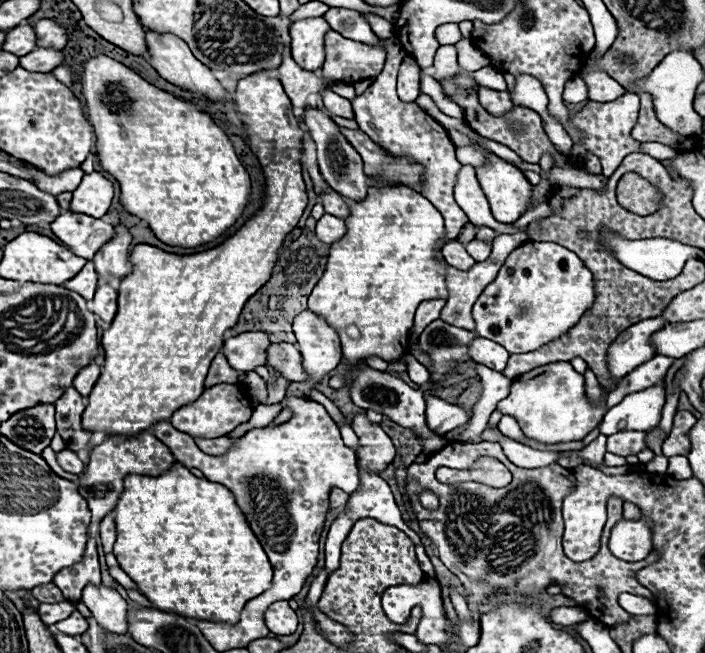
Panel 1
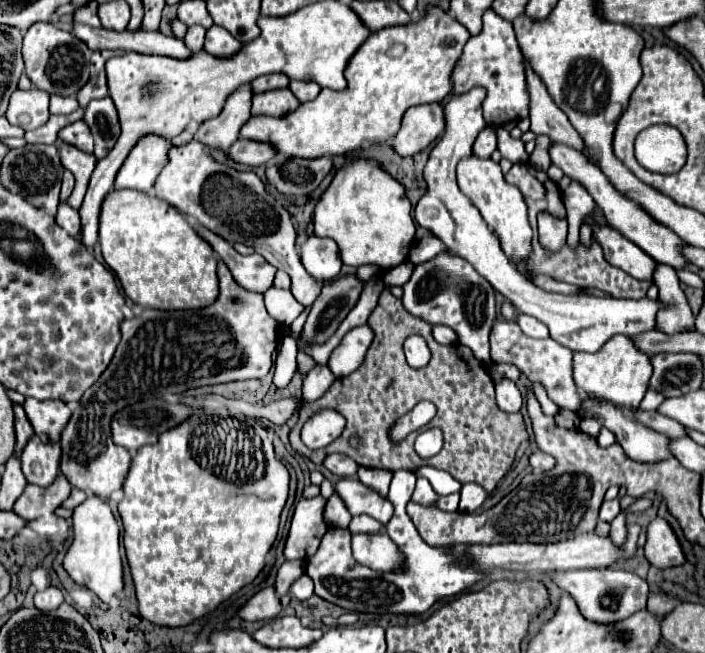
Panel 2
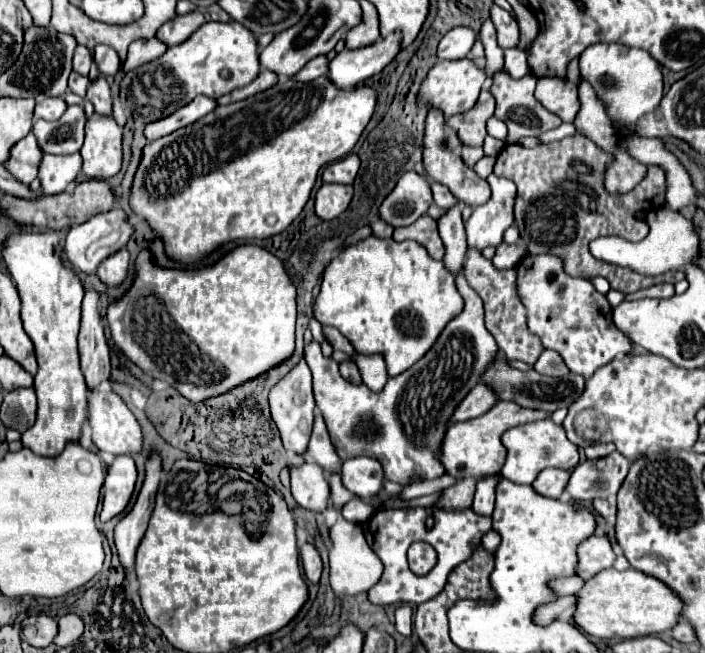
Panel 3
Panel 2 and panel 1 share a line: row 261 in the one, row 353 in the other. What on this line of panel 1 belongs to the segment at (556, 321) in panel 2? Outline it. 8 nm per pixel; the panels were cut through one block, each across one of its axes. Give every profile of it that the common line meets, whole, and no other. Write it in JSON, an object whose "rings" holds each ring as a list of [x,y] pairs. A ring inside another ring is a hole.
{"rings":[[[474,338],[468,344],[468,356],[478,364],[484,364],[484,366],[488,366],[492,370],[502,372],[510,354],[500,344],[492,342],[488,338]]]}

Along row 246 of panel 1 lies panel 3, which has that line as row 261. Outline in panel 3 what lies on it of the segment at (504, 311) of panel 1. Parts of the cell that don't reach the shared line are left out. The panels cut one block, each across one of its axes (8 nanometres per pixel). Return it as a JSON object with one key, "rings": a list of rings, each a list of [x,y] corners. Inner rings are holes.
{"rings":[[[526,252],[514,270],[518,274],[518,296],[526,308],[530,332],[540,338],[544,348],[558,352],[572,374],[590,378],[594,370],[612,362],[618,354],[630,354],[634,350],[628,334],[612,322],[612,306],[606,296],[596,292],[590,280],[566,274],[562,258]]]}

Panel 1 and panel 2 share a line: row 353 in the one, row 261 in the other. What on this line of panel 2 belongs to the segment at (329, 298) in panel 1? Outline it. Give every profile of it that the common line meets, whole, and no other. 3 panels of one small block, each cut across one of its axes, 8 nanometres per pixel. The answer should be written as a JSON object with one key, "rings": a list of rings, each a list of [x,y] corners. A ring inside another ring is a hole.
{"rings":[[[356,160],[346,164],[322,194],[314,210],[314,234],[332,238],[340,248],[346,266],[360,268],[374,264],[384,272],[406,262],[414,242],[412,206],[404,194],[404,186],[378,168],[376,162]]]}

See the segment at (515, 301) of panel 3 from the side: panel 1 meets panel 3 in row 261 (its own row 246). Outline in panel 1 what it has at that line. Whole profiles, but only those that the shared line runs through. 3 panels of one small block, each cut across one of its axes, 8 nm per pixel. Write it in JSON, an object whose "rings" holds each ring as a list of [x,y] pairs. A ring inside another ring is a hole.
{"rings":[[[472,240],[472,242],[468,242],[468,244],[466,244],[466,250],[470,252],[470,256],[472,256],[476,262],[486,260],[488,254],[490,254],[490,246],[488,246],[486,242],[482,242],[482,240]]]}

